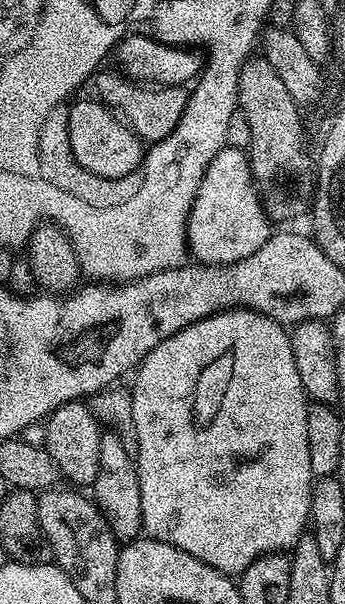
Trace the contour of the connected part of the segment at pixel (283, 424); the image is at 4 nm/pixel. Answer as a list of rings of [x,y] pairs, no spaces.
[[[230,310],[216,312],[213,316],[179,330],[179,334],[159,342],[155,350],[141,359],[132,377],[133,388],[129,401],[133,419],[131,432],[139,446],[139,456],[135,463],[141,495],[141,526],[148,539],[167,542],[167,546],[187,550],[187,554],[207,562],[207,566],[220,572],[240,574],[261,556],[291,550],[306,535],[311,524],[309,511],[315,483],[311,470],[311,450],[307,450],[307,410],[311,401],[303,390],[303,382],[299,382],[299,370],[295,370],[295,354],[291,350],[289,338],[286,325],[278,324],[259,312]]]

